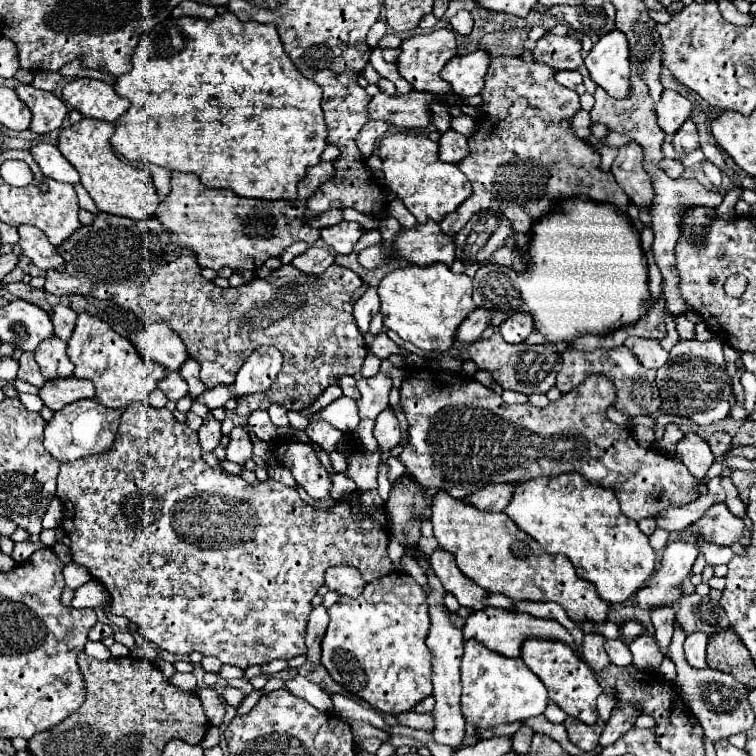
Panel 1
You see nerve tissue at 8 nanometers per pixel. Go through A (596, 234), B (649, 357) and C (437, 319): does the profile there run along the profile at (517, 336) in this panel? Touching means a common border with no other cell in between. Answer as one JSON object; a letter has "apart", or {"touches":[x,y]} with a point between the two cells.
{"A":{"touches":[521,311]},"B":"apart","C":"apart"}

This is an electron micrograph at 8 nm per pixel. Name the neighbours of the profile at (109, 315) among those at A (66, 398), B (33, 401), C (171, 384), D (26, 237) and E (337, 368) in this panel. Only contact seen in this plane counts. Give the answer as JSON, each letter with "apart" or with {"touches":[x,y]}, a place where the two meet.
{"A":"apart","B":"apart","C":"apart","D":"apart","E":{"touches":[114,303]}}

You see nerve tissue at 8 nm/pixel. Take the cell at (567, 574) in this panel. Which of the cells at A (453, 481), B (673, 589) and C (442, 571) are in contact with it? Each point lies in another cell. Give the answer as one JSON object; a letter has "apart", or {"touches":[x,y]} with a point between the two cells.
{"A":{"touches":[451,495]},"B":"apart","C":{"touches":[462,571]}}

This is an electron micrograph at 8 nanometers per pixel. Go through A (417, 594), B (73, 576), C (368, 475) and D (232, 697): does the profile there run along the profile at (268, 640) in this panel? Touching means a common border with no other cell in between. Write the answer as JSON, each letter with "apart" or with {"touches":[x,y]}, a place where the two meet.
{"A":{"touches":[379,577]},"B":{"touches":[84,567]},"C":{"touches":[366,489]},"D":"apart"}

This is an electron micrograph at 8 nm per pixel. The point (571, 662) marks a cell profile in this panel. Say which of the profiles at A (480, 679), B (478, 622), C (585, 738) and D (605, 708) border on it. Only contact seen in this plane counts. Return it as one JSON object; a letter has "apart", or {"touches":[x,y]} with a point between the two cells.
{"A":{"touches":[537,676]},"B":{"touches":[544,637]},"C":{"touches":[582,721]},"D":{"touches":[596,706]}}

